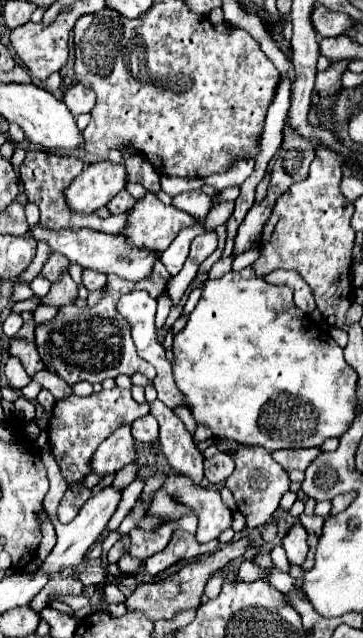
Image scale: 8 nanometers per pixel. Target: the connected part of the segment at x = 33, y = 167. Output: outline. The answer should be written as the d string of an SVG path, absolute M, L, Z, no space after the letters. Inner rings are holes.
M29 150L25 162L21 164L21 180L25 182L25 192L27 198L31 202L35 202L41 210L41 224L49 230L63 230L63 228L71 228L71 230L79 230L79 228L91 228L91 230L99 230L99 232L117 232L125 226L125 214L109 220L99 218L97 214L79 214L75 210L71 210L65 202L65 194L63 190L81 174L83 170L83 160L71 156L71 154L53 154L53 152L41 152L41 150ZM33 156L37 156L37 162L33 160Z

